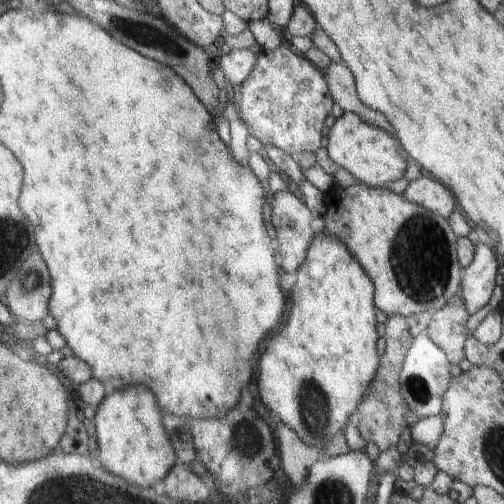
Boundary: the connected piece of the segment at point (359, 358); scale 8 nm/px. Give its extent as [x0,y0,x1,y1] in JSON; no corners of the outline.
[258,232,376,448]

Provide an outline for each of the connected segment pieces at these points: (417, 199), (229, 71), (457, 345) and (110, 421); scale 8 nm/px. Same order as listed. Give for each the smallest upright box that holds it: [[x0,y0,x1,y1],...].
[[402,176,456,220],[217,49,256,87],[426,297,471,364],[96,386,177,488]]

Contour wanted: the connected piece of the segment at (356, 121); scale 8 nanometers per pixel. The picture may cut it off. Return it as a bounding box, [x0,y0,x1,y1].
[325,112,406,188]

